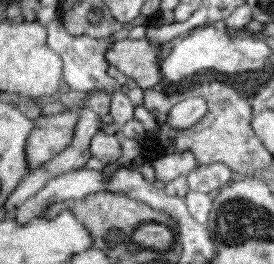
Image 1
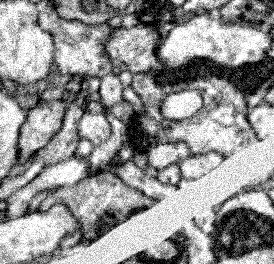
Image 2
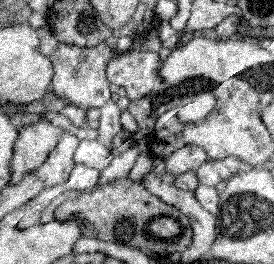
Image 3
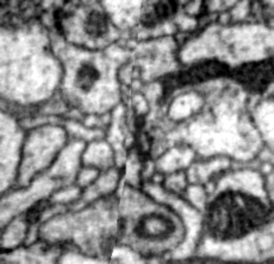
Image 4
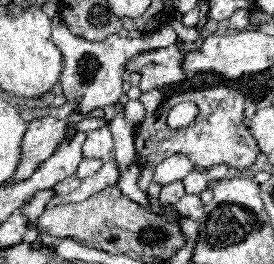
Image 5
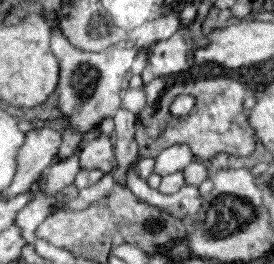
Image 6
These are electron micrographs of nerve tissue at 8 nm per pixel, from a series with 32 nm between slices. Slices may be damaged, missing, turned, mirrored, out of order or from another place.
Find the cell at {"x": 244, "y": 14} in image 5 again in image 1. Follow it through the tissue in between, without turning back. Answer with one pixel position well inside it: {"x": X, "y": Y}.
{"x": 236, "y": 22}

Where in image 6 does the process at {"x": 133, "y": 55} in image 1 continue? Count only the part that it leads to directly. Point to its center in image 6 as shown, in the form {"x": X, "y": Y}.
{"x": 173, "y": 57}

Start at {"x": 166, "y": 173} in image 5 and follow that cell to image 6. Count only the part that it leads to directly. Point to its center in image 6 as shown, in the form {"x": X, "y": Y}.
{"x": 176, "y": 159}

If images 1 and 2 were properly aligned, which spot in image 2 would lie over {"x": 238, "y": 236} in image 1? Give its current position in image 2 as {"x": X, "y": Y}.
{"x": 242, "y": 244}

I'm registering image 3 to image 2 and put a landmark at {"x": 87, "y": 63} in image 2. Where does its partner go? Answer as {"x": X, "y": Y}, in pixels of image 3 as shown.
{"x": 85, "y": 89}

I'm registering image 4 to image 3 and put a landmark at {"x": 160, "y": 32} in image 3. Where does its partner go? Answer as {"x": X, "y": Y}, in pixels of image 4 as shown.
{"x": 173, "y": 15}

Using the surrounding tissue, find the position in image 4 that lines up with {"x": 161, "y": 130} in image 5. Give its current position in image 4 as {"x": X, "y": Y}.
{"x": 163, "y": 121}

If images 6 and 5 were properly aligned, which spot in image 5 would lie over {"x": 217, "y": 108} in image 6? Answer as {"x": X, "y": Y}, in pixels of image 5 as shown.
{"x": 216, "y": 118}

